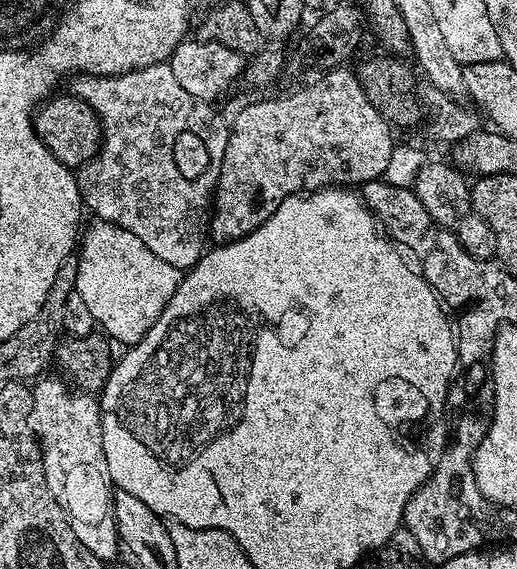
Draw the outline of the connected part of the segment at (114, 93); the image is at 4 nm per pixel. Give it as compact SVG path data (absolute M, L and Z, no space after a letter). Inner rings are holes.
M164 62L162 64L154 64L153 66L145 66L141 70L133 70L126 72L120 76L88 76L86 74L79 74L70 81L71 88L69 88L70 95L84 100L91 109L98 114L99 121L103 127L103 142L99 146L99 152L94 156L88 164L83 165L78 169L77 179L79 181L79 193L83 199L84 209L88 213L92 212L92 217L101 219L107 224L116 224L118 228L129 230L129 234L137 234L137 238L141 238L141 242L145 246L149 246L149 250L153 250L153 254L157 254L157 258L161 258L161 262L169 262L169 266L180 270L192 268L198 260L203 257L205 245L203 239L209 236L209 221L213 215L213 197L215 194L215 183L219 180L221 174L221 158L225 158L225 142L227 141L227 134L229 131L228 121L222 120L217 113L214 112L212 105L206 100L198 100L193 98L193 94L189 94L177 82L177 77L173 75L170 63ZM183 135L191 136L192 140L197 142L201 148L201 152L207 165L204 166L203 172L207 176L186 176L183 173L183 168L179 165L179 160L175 157L175 147L179 144L179 139Z

